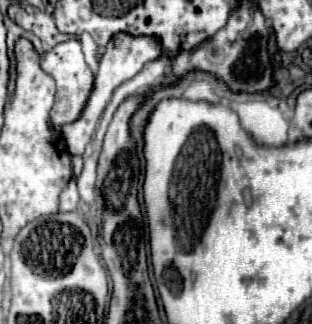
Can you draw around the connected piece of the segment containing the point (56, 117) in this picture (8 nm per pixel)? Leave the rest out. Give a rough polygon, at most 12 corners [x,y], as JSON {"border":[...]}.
{"border":[[77,39],[43,53],[57,83],[51,123],[79,117],[93,81]]}

